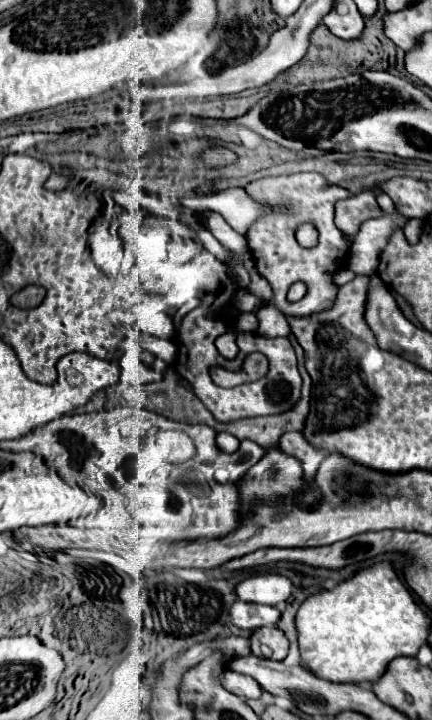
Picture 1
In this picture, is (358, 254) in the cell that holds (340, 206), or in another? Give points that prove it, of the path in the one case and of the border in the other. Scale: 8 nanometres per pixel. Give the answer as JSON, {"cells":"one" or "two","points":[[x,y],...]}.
{"cells":"two","points":[[350,244],[359,234],[360,228],[362,224],[365,224],[365,221],[381,218],[382,211],[378,204],[378,198]]}

